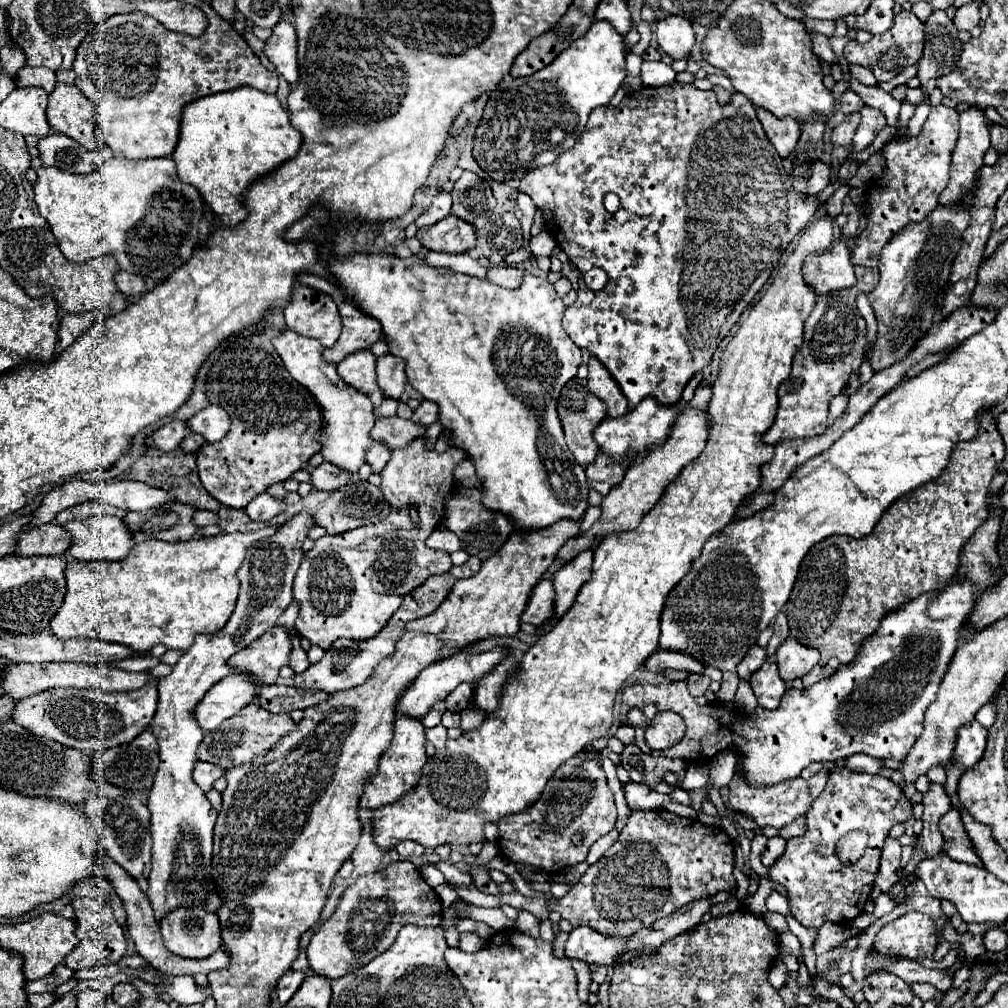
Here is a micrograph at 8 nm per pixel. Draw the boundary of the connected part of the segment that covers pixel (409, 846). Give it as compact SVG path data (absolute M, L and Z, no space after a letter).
M404 840L396 846L396 852L402 856L402 858L414 858L414 856L422 856L424 854L424 846L420 846L418 842L412 842L412 840Z

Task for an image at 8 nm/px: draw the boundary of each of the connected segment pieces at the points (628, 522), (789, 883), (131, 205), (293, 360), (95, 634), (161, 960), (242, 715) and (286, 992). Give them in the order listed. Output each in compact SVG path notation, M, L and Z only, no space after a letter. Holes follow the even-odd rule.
M686 404L680 410L680 416L676 418L676 422L672 424L668 440L662 446L656 446L644 460L632 464L626 470L620 486L616 486L616 490L610 490L610 494L604 498L600 520L582 536L570 538L560 548L556 558L560 558L562 562L570 562L582 550L588 550L594 544L600 544L608 534L614 534L620 530L634 530L638 526L638 522L644 518L644 514L648 514L648 510L660 500L666 486L670 486L678 478L680 470L684 470L684 466L688 466L692 460L696 460L702 454L706 440L708 440L708 430L710 430L710 424L708 424L706 410L698 410L698 408L692 408Z
M836 768L830 774L830 780L824 788L824 792L812 802L806 820L808 820L808 830L802 838L790 838L784 854L770 866L768 870L768 880L780 884L788 892L788 904L790 904L790 914L806 928L820 928L824 922L834 922L834 924L844 924L848 920L854 920L864 912L864 906L868 902L868 896L874 886L874 878L878 874L880 866L880 852L884 846L884 840L888 838L888 832L892 826L906 822L912 816L912 804L904 796L902 786L894 784L890 778L884 778L880 774L860 774L852 772L850 768ZM850 830L866 830L870 840L864 856L856 864L842 864L840 858L836 856L836 844L838 840L850 832Z
M108 158L90 174L68 174L58 168L38 168L38 178L32 186L34 202L46 218L52 234L66 260L84 262L94 256L112 254L122 270L150 278L154 284L164 282L182 266L198 246L198 224L202 218L204 202L194 186L182 184L176 174L172 158L150 160L120 160Z
M286 328L278 338L272 340L276 352L280 354L286 370L290 376L308 388L308 392L316 398L318 406L322 408L324 418L324 430L320 430L320 446L322 456L330 464L336 464L338 468L344 468L348 472L358 472L358 468L364 464L364 456L368 452L368 446L372 444L370 430L374 426L374 414L372 414L372 402L368 396L358 392L352 386L346 386L346 382L336 372L336 364L328 364L322 360L322 344L314 338L304 338L296 334L294 330Z
M258 532L218 534L176 544L148 540L136 544L130 550L128 558L120 562L70 560L66 566L66 596L60 610L50 622L52 634L60 640L100 638L104 642L124 644L134 652L146 652L156 644L162 644L168 650L186 652L188 646L192 646L196 634L214 634L222 630L232 616L240 590L236 570L246 556L246 548L252 546L256 540L260 540Z
M98 844L98 850L96 850L96 872L104 878L108 878L108 882L112 884L114 892L120 896L120 900L124 902L124 908L126 908L126 922L128 922L128 932L136 944L136 952L150 962L152 968L160 970L162 974L170 974L170 976L178 976L178 974L208 974L212 970L220 970L220 968L226 968L230 958L228 954L220 948L216 950L214 954L210 954L208 958L180 958L176 954L172 954L170 950L166 950L162 938L160 938L160 926L152 914L152 906L148 902L148 896L138 888L136 880L126 872L122 870L110 856L108 852Z
M252 702L232 718L224 720L218 730L206 732L200 750L196 750L196 758L202 762L212 762L222 770L230 770L242 766L244 762L250 762L256 754L266 754L282 736L286 736L294 728L296 722L288 714L272 714Z
M288 970L280 978L280 982L276 986L276 996L278 996L278 1000L280 1000L282 1006L296 994L296 990L300 988L300 984L302 984L304 978L306 978L306 974L304 972L298 972L298 970Z

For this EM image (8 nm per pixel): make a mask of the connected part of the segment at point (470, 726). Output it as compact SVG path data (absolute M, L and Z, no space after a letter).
M468 706L466 710L462 710L462 714L460 714L460 718L462 718L462 730L466 732L466 730L474 730L484 718L486 718L486 712L484 710L480 710L480 708L474 708L474 706Z

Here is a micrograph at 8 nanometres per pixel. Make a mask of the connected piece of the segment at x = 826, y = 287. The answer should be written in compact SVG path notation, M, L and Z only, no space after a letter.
M842 240L832 242L824 254L810 254L804 258L802 274L804 282L808 282L816 294L844 290L856 284L854 266L850 264L850 250Z

